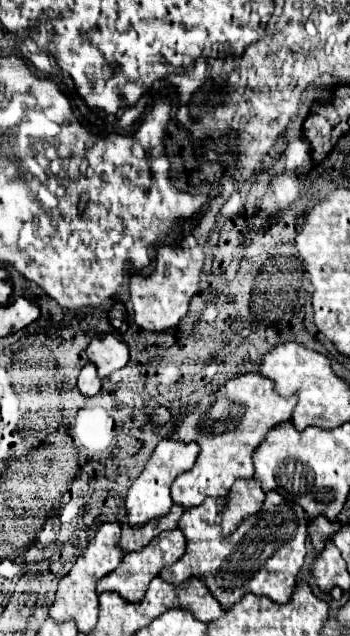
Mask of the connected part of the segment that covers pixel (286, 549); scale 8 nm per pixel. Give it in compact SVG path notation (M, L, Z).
M269 492L259 514L247 518L239 528L229 536L221 536L221 526L215 524L215 518L225 504L225 498L207 497L201 506L187 508L179 518L177 528L183 532L187 550L171 566L159 572L159 578L169 584L183 584L191 576L199 576L211 596L223 604L225 612L231 604L237 604L245 594L267 596L275 604L287 604L291 600L297 574L305 558L305 538L307 522L303 510L291 510L275 492Z

